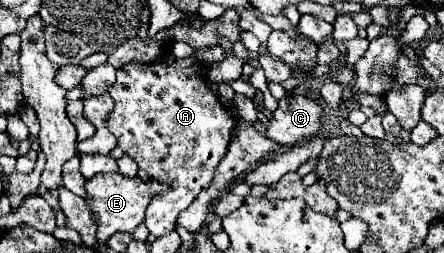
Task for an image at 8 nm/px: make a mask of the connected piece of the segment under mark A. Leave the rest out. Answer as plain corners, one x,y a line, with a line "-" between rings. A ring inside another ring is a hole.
194,57
176,59
174,65
128,63
116,71
116,83
110,87
108,93
114,99
114,111
110,113
106,127
110,129
110,133
118,137
118,147
126,155
130,155
140,169
146,169
154,179
166,181
170,185
170,191
160,193
150,201
146,209
146,221
144,221
150,235
162,237
164,233
174,231
178,213
184,211
198,197
200,191
210,187
212,173
226,153
236,119
228,113
226,107
220,105
214,93
210,93
210,87
202,73
202,65

